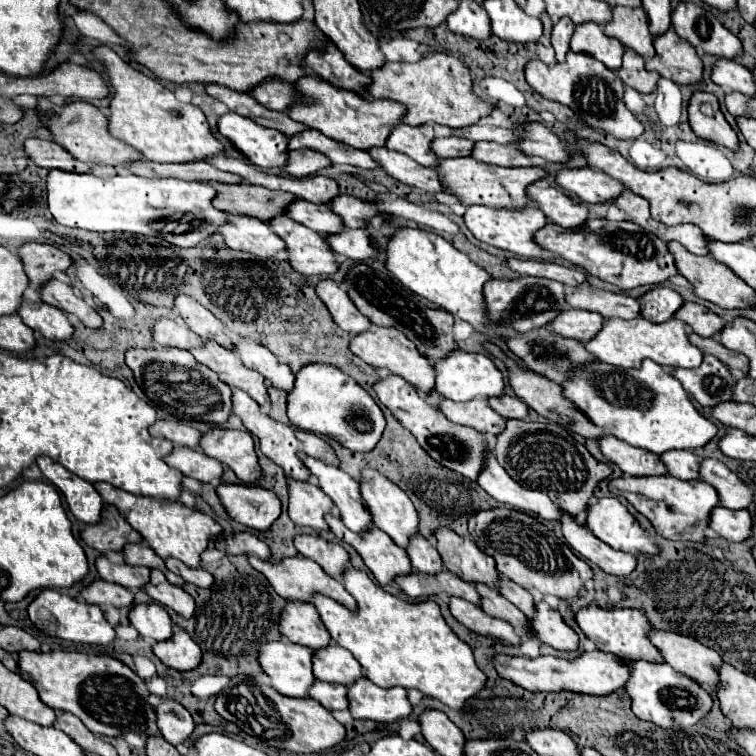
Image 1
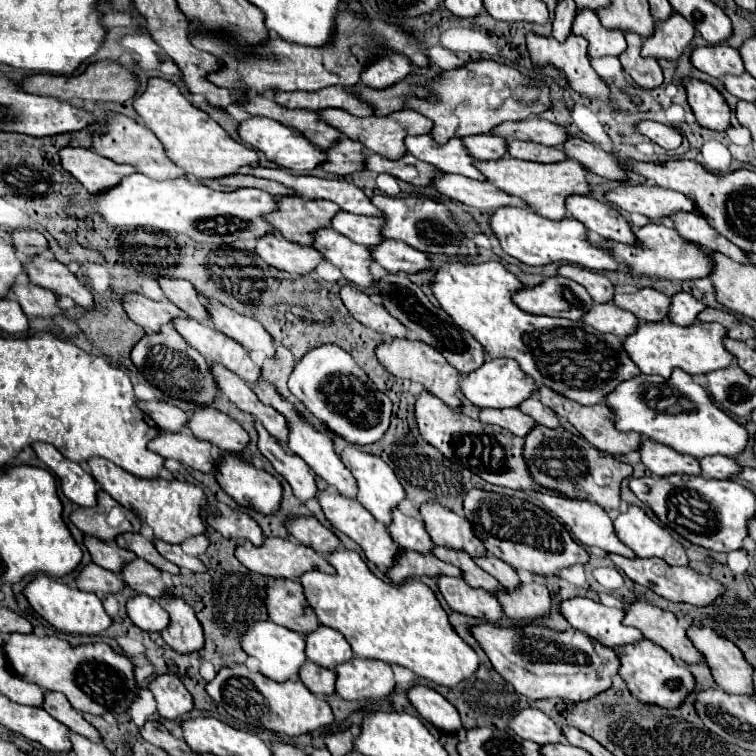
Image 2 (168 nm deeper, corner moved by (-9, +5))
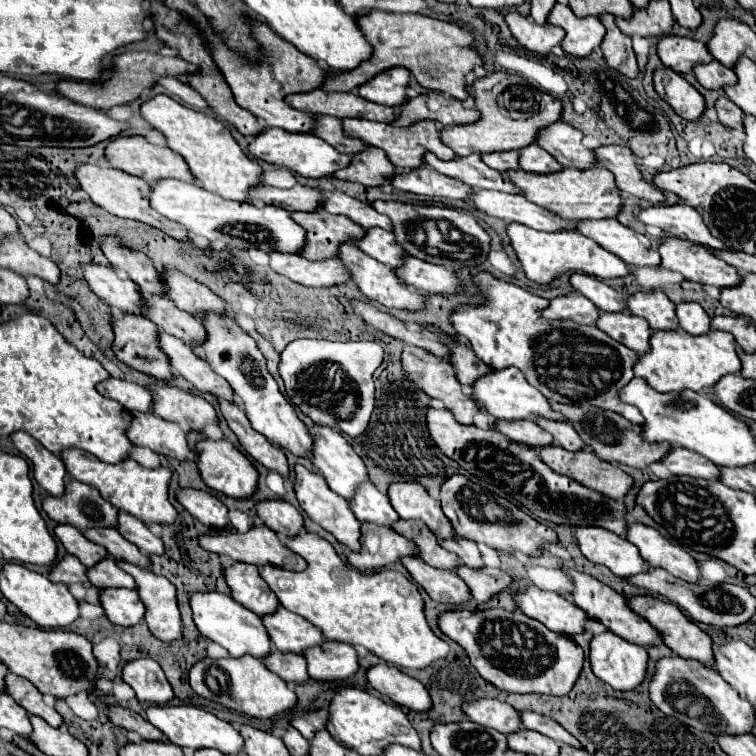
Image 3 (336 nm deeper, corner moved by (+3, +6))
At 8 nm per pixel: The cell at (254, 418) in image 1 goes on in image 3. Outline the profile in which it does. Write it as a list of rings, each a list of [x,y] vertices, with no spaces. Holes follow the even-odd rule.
[[[162,330],[158,332],[158,344],[160,344],[160,350],[168,356],[172,368],[180,376],[184,376],[190,384],[194,384],[198,390],[230,402],[236,400],[232,388],[228,388],[228,382],[222,376],[216,376],[216,372],[210,370],[210,364],[200,360],[188,348],[188,344],[184,344],[182,340],[176,340],[176,336],[168,336]]]

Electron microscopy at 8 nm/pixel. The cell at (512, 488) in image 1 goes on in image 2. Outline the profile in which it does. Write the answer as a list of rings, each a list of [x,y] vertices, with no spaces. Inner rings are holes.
[[[526,489],[522,493],[542,501],[546,505],[546,509],[552,511],[578,537],[578,541],[582,545],[586,545],[586,547],[600,547],[606,553],[620,553],[620,555],[626,555],[626,557],[634,557],[632,549],[628,549],[626,545],[622,545],[618,541],[618,537],[614,533],[614,527],[612,527],[612,519],[600,505],[590,503],[586,499],[568,499],[568,497],[562,497],[562,495],[550,495],[550,493],[540,493],[540,491],[532,491],[532,489]]]

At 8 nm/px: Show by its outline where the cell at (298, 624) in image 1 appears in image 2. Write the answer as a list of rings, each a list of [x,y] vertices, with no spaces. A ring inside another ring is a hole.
[[[274,579],[268,585],[266,601],[270,621],[274,621],[276,625],[284,625],[286,629],[292,629],[300,635],[308,635],[316,631],[316,627],[320,627],[316,613],[312,613],[312,607],[308,605],[298,581]]]

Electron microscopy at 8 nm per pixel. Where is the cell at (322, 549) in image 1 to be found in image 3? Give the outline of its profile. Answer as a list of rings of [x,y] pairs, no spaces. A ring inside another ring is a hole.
[[[278,498],[256,502],[256,514],[280,538],[296,536],[304,530],[304,522],[302,522],[300,512],[288,502],[278,502]]]

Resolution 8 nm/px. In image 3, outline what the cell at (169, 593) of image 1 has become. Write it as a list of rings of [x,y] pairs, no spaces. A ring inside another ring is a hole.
[[[112,556],[104,558],[100,564],[88,568],[88,580],[90,584],[94,584],[96,588],[118,588],[118,586],[124,586],[124,588],[136,588],[134,584],[134,578],[130,574],[126,574],[124,570],[120,570],[114,562]]]

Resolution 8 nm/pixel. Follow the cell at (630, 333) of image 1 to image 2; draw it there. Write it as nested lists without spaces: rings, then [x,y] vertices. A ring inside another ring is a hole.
[[[644,321],[638,323],[636,331],[624,337],[624,351],[638,365],[642,373],[656,373],[668,377],[674,367],[684,369],[686,373],[710,373],[716,369],[728,367],[734,357],[722,345],[726,329],[720,323],[692,323],[688,327],[672,325],[670,321]]]

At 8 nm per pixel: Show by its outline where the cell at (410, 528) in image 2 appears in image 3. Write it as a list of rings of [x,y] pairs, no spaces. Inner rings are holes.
[[[364,482],[356,486],[356,492],[352,500],[348,500],[350,510],[360,522],[374,522],[380,526],[392,526],[398,520],[398,514],[394,512],[388,496],[372,482]]]

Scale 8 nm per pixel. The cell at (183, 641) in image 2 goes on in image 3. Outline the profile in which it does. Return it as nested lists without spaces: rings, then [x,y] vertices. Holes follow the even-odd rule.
[[[116,558],[116,564],[136,580],[136,590],[146,606],[144,620],[150,632],[160,640],[182,638],[182,620],[176,604],[176,588],[172,582],[126,560]]]

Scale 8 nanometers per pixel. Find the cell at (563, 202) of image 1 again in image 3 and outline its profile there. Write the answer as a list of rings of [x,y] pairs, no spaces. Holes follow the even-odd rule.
[[[582,220],[578,230],[630,266],[660,266],[658,248],[644,234],[622,226],[618,220]]]

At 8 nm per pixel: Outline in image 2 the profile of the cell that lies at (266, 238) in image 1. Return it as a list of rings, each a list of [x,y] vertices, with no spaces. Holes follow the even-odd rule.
[[[266,233],[264,237],[258,237],[256,239],[256,249],[254,249],[268,265],[272,267],[278,267],[278,269],[284,269],[284,271],[290,271],[290,273],[310,273],[312,269],[316,269],[316,265],[322,261],[322,255],[314,249],[314,247],[300,247],[300,245],[292,245],[292,241],[284,239],[280,233]]]

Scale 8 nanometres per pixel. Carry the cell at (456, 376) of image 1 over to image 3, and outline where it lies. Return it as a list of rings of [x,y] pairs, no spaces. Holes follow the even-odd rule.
[[[518,368],[492,370],[488,376],[476,380],[476,384],[474,384],[474,398],[476,398],[476,402],[482,408],[486,408],[498,420],[514,422],[514,420],[530,420],[534,416],[540,416],[540,418],[546,418],[546,420],[568,420],[560,412],[552,410],[552,406],[546,400],[546,396],[540,390],[532,388]]]

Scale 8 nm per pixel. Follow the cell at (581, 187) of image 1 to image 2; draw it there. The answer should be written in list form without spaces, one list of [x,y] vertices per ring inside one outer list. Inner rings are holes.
[[[618,183],[616,189],[610,189],[604,195],[608,203],[628,213],[642,213],[652,219],[666,217],[674,211],[694,211],[694,203],[688,197],[662,187]]]

